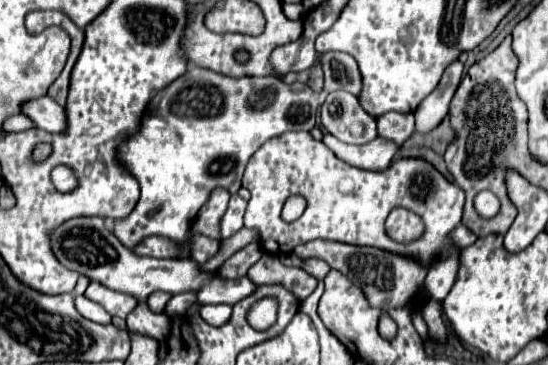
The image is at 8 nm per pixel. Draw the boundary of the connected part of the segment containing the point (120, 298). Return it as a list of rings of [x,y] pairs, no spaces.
[[[91,282],[85,290],[85,296],[101,304],[111,316],[119,316],[119,318],[127,318],[127,314],[137,306],[137,298],[133,298],[131,294],[109,290],[99,282]]]

